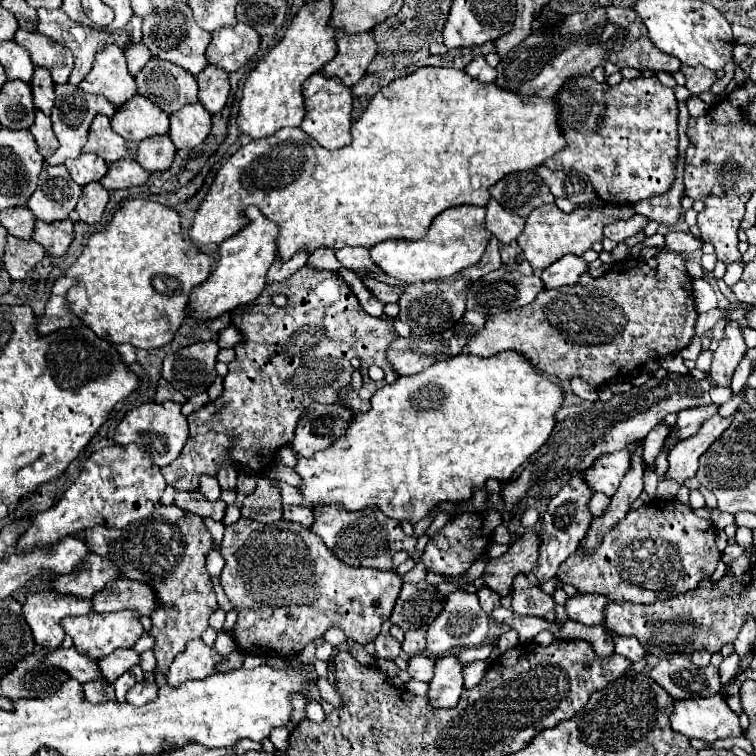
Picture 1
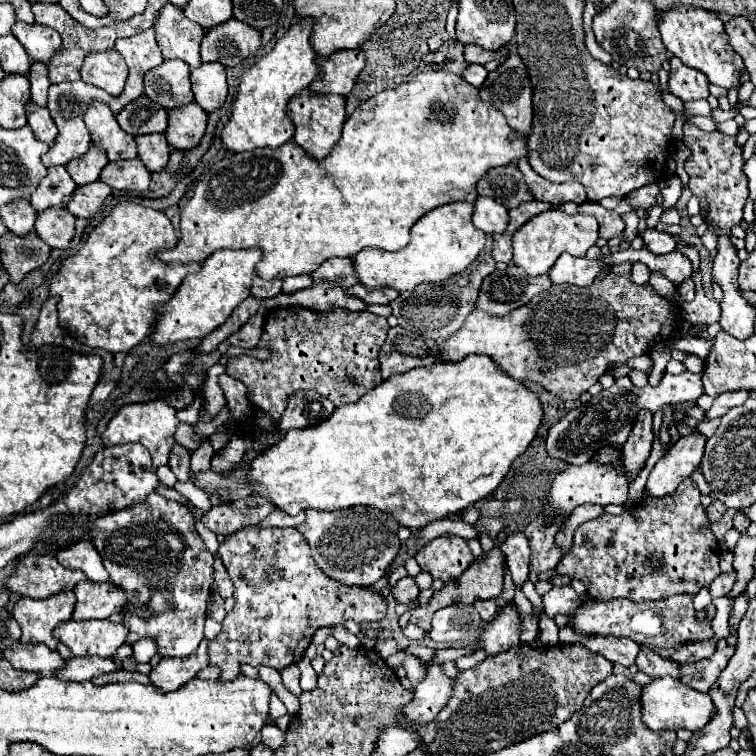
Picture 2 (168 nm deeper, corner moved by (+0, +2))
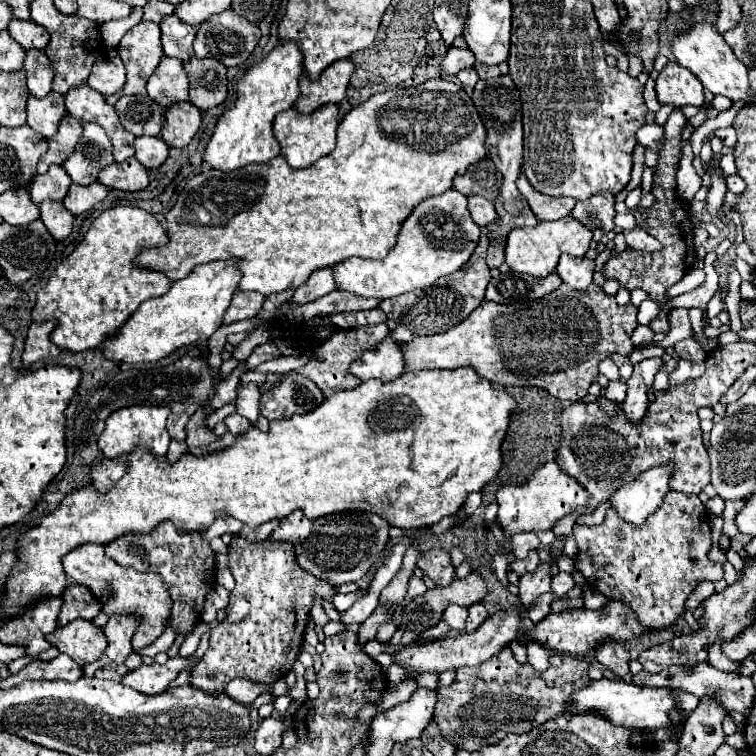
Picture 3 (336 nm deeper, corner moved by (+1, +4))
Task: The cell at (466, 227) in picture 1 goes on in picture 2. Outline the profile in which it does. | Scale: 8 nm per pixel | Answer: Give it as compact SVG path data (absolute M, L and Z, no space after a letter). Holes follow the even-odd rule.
M448 203L428 211L412 225L412 241L404 249L396 253L384 253L374 248L360 251L352 259L360 285L364 285L366 291L396 285L394 289L402 293L412 291L420 283L440 283L464 271L478 257L486 243L486 235L472 225L470 217L472 203Z

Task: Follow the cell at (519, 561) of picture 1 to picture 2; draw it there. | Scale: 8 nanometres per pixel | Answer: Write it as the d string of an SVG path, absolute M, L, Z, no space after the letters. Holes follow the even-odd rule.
M494 547L494 549L488 553L486 561L482 561L482 563L472 563L460 577L448 581L448 583L444 585L444 589L434 591L434 595L432 595L432 599L430 599L430 603L428 603L426 607L412 609L412 611L410 611L410 623L414 623L414 625L418 625L420 629L428 631L428 629L430 629L430 619L432 619L432 615L434 615L438 609L446 607L446 605L454 605L454 603L472 605L472 603L478 601L478 599L494 599L494 597L502 591L502 575L504 575L504 571L502 571L502 551L500 551L498 547Z

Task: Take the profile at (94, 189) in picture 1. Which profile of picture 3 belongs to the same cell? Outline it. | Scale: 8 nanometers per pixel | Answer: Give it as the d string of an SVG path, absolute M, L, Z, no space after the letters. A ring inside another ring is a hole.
M95 181L91 185L71 185L67 197L63 199L63 205L73 213L73 215L81 215L87 209L91 209L93 205L97 205L101 199L105 199L105 195L109 193L109 187Z

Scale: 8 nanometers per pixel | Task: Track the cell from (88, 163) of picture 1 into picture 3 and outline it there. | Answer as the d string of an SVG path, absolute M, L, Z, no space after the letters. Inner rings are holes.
M85 123L83 137L73 155L63 163L63 169L69 173L73 183L89 185L97 181L99 171L113 161L111 141L105 131L97 123Z

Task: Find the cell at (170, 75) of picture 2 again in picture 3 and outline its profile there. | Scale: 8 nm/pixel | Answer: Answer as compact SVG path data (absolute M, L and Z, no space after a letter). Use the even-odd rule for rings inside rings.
M163 57L155 73L147 83L147 93L161 107L171 107L179 101L187 101L189 95L189 79L183 71L183 61L173 57Z

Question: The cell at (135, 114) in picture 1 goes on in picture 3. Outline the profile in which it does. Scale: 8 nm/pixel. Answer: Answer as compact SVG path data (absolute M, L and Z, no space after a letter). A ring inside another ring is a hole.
M149 95L121 97L115 103L121 125L133 135L159 135L163 129L163 109Z

